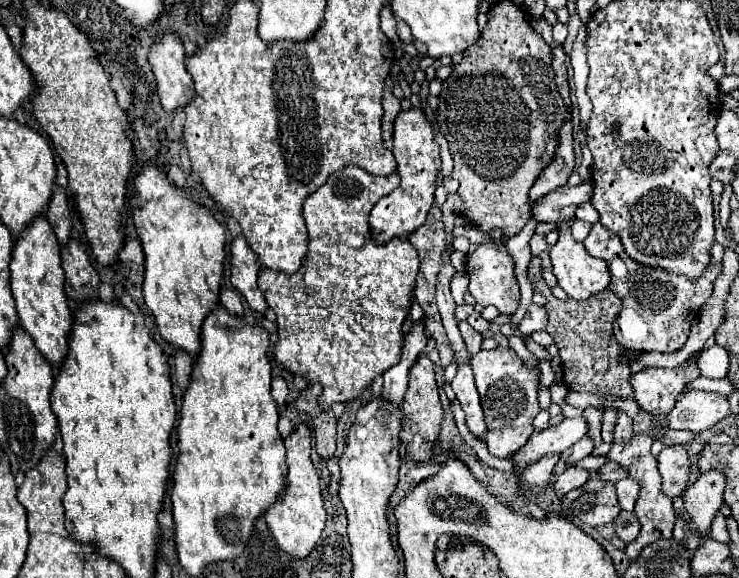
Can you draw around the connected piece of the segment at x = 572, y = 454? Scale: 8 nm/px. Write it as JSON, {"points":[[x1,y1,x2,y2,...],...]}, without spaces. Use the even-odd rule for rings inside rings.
{"points":[[586,435,580,441,576,441,572,447,568,447,566,451,562,451,562,461,576,461,576,459,582,459,586,455,592,455,592,449,594,449,594,443]]}

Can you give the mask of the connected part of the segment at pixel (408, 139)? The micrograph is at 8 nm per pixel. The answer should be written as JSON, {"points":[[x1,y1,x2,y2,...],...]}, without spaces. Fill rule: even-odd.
{"points":[[412,107,398,113,398,117,394,119,392,143,400,185,392,193,382,197,370,211,370,235,378,245,390,241,392,237,408,235,426,221,426,215,434,203,434,189,440,175,440,145,434,141,432,125,422,109]]}

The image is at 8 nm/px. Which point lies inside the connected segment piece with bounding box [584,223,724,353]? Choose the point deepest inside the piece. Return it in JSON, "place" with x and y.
{"place":[658,308]}

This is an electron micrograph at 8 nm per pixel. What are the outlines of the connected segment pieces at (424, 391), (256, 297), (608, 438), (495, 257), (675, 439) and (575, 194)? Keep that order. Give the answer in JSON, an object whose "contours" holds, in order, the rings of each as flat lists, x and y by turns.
{"contours":[[[420,353,418,361,412,365,410,375,408,375,408,391,404,395,404,403,402,403,402,431,406,431,406,435,402,437,404,443,404,451,412,461,430,461,432,459,432,449,434,449,434,441,438,437,440,431,440,421,442,421,442,407,438,401,438,387,434,381,434,365,428,359,426,353]],[[238,235,230,243,230,275,232,275,230,279,232,279,232,285,246,297,248,305,254,311,264,313,266,299,258,289,258,269,260,269,258,257,254,255,246,239]],[[602,409,602,441,604,443,612,443,614,441,614,425,616,425,616,417,618,411,616,409]],[[486,241,486,243,478,245,468,255,466,273,470,277,468,291,476,297,478,305,482,305,482,307,494,305,502,315,512,315,518,309,518,305,520,305,520,287,518,287,516,273,514,273,514,259,506,251,504,241,498,241,498,243]],[[666,427,666,433,664,433,664,445,670,445,670,443,690,443,696,435,690,433,690,431,672,431]],[[586,181,578,187,562,187,554,189,554,193,548,193,538,201,538,205,530,207,530,217,536,223,554,223,554,229,560,231,560,225,564,221,570,221,574,217,574,211,580,203,586,203,592,199,594,187,592,181]]]}

